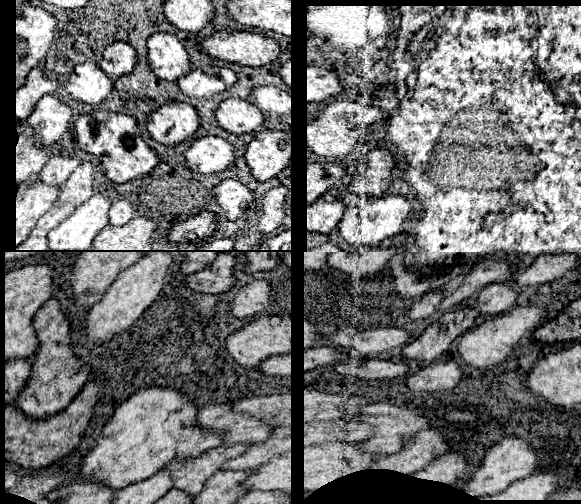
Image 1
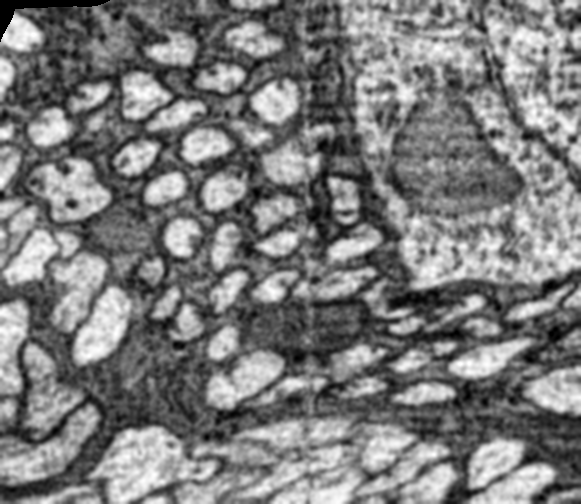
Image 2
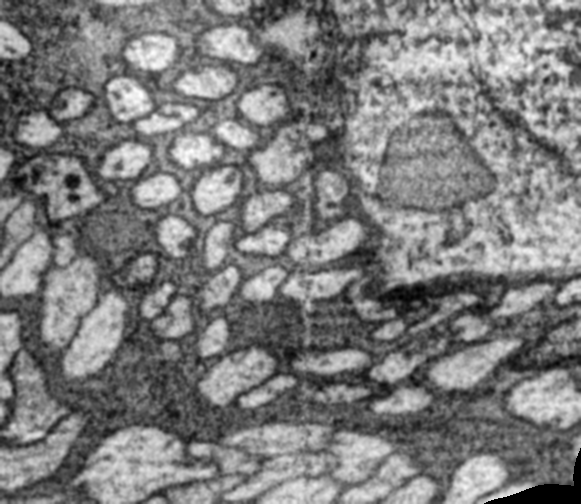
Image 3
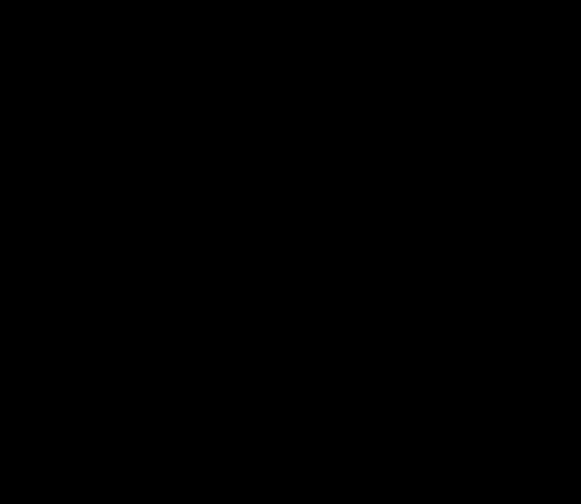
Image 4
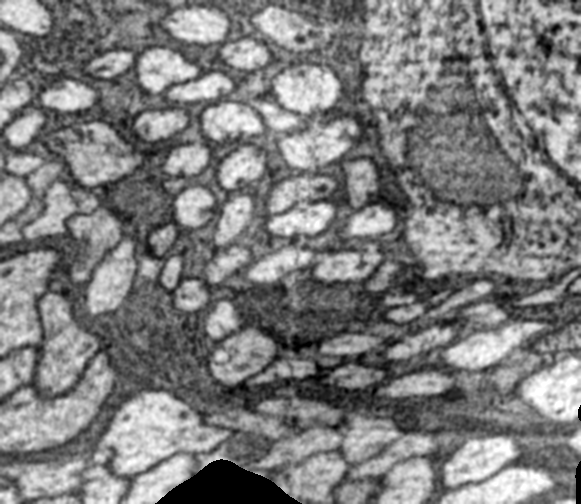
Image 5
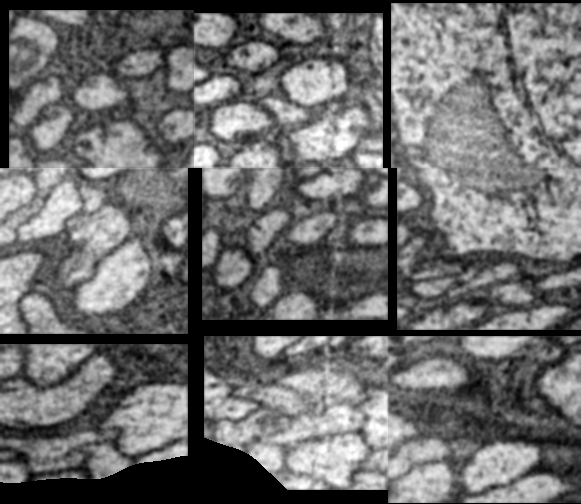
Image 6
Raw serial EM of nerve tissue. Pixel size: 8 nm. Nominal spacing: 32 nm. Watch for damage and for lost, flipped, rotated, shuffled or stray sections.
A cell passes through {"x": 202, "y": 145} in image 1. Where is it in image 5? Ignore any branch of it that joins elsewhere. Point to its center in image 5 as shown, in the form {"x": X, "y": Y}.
{"x": 188, "y": 160}

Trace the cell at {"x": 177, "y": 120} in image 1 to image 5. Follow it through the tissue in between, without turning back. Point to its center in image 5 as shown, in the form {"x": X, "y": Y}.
{"x": 152, "y": 126}

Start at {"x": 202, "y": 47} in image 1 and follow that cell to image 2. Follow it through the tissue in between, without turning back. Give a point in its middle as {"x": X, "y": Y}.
{"x": 226, "y": 78}

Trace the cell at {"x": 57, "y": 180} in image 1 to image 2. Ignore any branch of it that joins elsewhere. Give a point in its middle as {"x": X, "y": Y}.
{"x": 0, "y": 211}

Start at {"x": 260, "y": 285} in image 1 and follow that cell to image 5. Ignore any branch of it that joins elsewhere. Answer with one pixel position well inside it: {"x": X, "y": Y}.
{"x": 225, "y": 318}

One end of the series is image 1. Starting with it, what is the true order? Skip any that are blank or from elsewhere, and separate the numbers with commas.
1, 3, 2, 6, 5

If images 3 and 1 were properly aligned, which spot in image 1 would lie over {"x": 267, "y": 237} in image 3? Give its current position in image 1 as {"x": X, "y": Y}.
{"x": 326, "y": 209}

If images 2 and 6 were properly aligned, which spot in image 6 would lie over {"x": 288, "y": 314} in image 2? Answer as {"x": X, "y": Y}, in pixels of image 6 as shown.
{"x": 318, "y": 259}

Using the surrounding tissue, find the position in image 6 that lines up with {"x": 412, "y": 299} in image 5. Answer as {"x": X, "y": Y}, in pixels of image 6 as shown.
{"x": 444, "y": 273}

